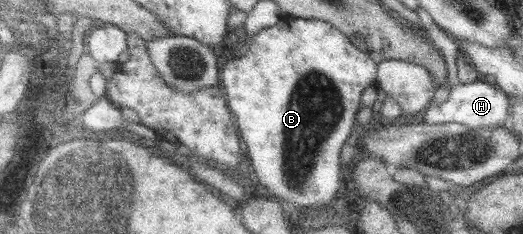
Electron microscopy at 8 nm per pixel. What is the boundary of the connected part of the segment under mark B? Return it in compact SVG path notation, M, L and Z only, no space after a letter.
M294 19L288 23L282 20L267 29L263 29L253 38L249 46L249 52L245 56L233 58L227 62L223 68L223 86L228 96L228 105L233 114L236 115L238 127L240 128L242 138L248 148L249 157L256 176L261 185L267 188L267 191L273 193L279 201L296 213L301 215L319 208L331 207L330 204L341 195L344 195L345 187L343 183L343 171L341 171L341 149L345 147L347 139L353 133L353 125L357 119L357 113L363 107L363 91L367 87L374 86L378 77L379 65L377 61L373 61L371 57L365 53L362 45L351 42L349 36L340 29L323 20L303 20Z

